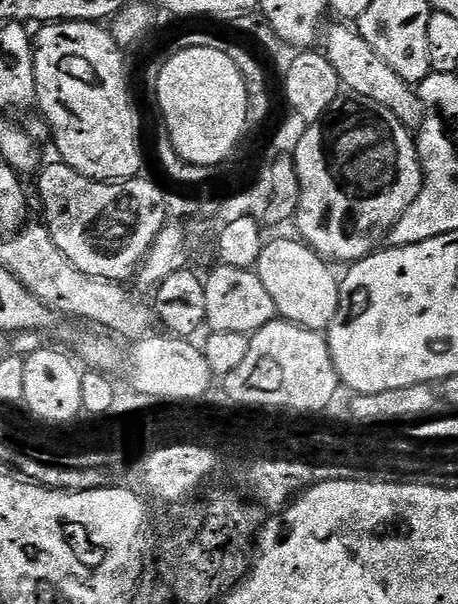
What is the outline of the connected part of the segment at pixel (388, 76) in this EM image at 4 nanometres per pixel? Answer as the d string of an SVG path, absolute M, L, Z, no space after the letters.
M334 22L325 33L324 44L325 40L324 55L328 62L332 62L332 70L336 70L343 89L372 102L380 102L380 106L392 110L392 114L396 114L396 118L400 118L400 122L408 129L416 130L422 125L422 103L417 91L407 80L400 78L400 74L396 74L396 70L392 70L392 66L388 66L388 62L384 62L384 58L380 58L372 46L368 46L368 42L364 42L357 27L346 22Z

